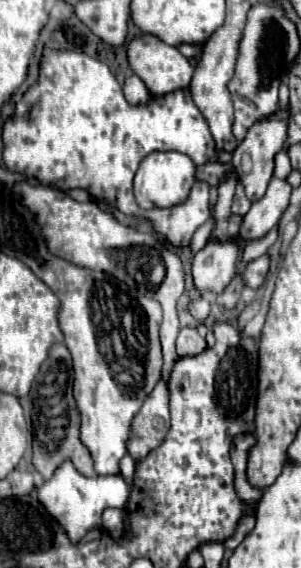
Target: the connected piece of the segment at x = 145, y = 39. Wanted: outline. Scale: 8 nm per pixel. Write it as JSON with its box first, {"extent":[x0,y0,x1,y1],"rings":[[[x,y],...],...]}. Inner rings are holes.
{"extent":[127,33,193,95],"rings":[[[143,33],[129,43],[127,59],[129,59],[129,65],[133,67],[133,71],[145,81],[149,93],[153,93],[153,95],[165,95],[175,89],[189,87],[189,81],[193,77],[193,69],[191,69],[187,57],[183,57],[177,47],[167,45],[165,41],[161,41],[159,37],[151,35],[151,33]]]}

